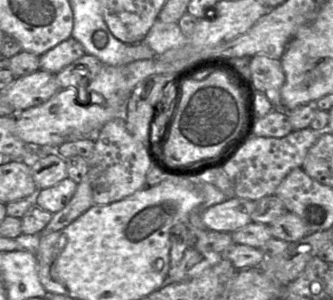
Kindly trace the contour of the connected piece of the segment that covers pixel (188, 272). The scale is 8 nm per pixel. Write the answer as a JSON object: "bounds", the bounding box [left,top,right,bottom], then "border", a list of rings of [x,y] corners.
{"bounds":[165,247,221,284],"border":[[[188,247],[180,263],[175,267],[170,267],[165,284],[196,278],[221,260],[220,253],[214,251],[200,252],[195,248]]]}

